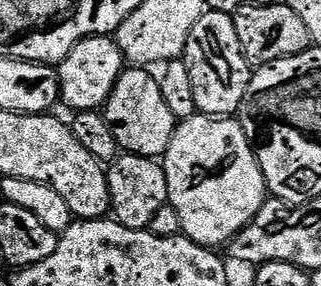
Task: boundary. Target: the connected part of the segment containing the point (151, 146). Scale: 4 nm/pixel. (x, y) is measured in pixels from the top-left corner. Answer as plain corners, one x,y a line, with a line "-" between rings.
135,65
119,74
117,85
113,85
113,93
105,104
105,116
113,137
124,152
161,157
169,149
169,141
175,132
177,120
173,113
169,113
165,97
161,97
158,78
147,71
150,70

